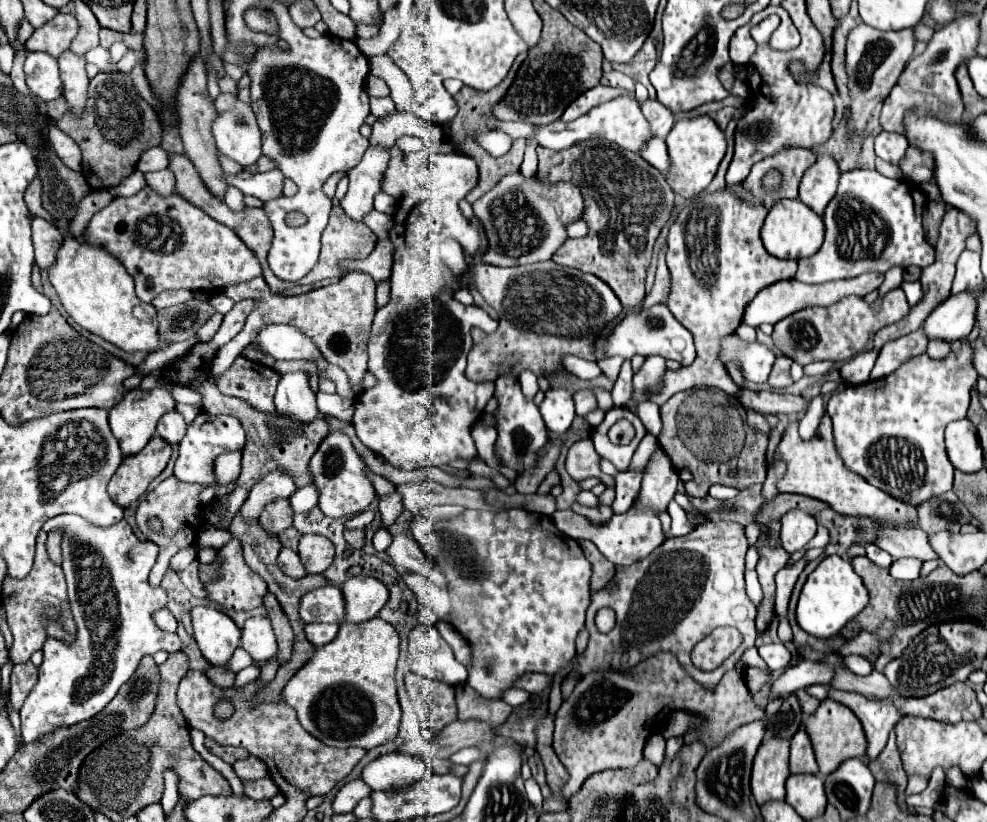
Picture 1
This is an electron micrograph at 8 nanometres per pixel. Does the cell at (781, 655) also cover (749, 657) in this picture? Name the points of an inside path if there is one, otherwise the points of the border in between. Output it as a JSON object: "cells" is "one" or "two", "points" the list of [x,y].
{"cells":"two","points":[[758,648],[758,652],[760,653],[760,656],[762,656],[762,658],[764,659],[764,662],[768,665],[769,671]]}

